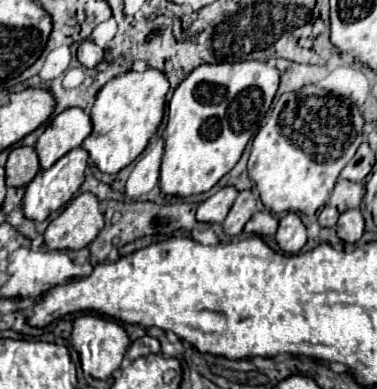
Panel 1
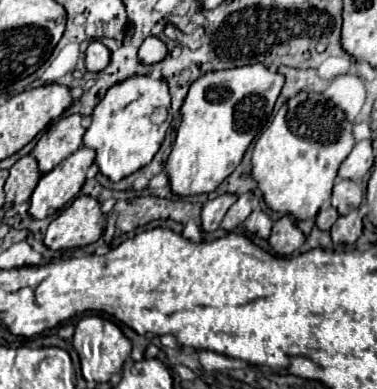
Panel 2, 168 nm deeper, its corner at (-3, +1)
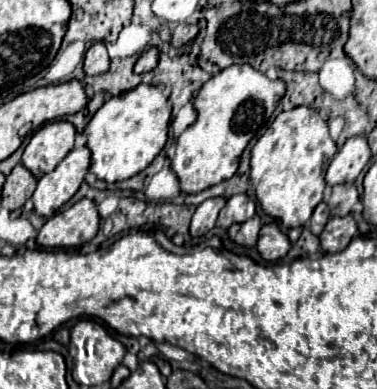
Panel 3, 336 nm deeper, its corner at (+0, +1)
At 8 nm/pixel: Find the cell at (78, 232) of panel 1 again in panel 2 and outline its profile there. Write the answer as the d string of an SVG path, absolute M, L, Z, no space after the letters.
M79 195L57 219L53 219L45 233L45 245L51 251L75 249L95 243L105 229L105 215L95 197Z

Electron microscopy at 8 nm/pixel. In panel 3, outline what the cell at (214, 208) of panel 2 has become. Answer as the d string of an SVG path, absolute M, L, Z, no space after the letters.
M214 197L214 199L206 199L202 205L198 205L196 213L192 215L190 235L192 237L204 237L216 225L218 213L224 207L224 203L226 203L224 197Z

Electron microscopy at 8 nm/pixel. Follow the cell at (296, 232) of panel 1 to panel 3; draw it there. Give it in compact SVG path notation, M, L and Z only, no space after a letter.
M270 223L270 225L262 225L256 249L258 249L258 253L260 253L260 257L264 261L278 261L278 259L282 259L288 253L290 241L278 229L276 223Z

